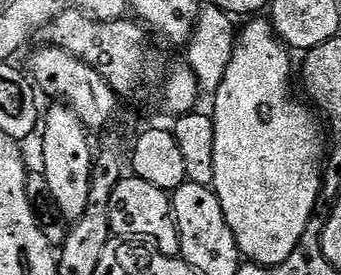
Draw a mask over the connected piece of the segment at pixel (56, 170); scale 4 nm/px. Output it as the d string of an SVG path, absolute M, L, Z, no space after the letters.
M65 104L54 105L58 106L52 107L47 114L45 111L44 125L40 130L40 138L42 134L42 166L40 166L40 170L46 176L48 192L52 192L60 212L64 212L67 222L73 224L80 220L80 216L84 216L84 208L88 208L88 192L92 188L96 150L95 147L90 147L91 135L87 131L86 125L76 116L76 112Z

